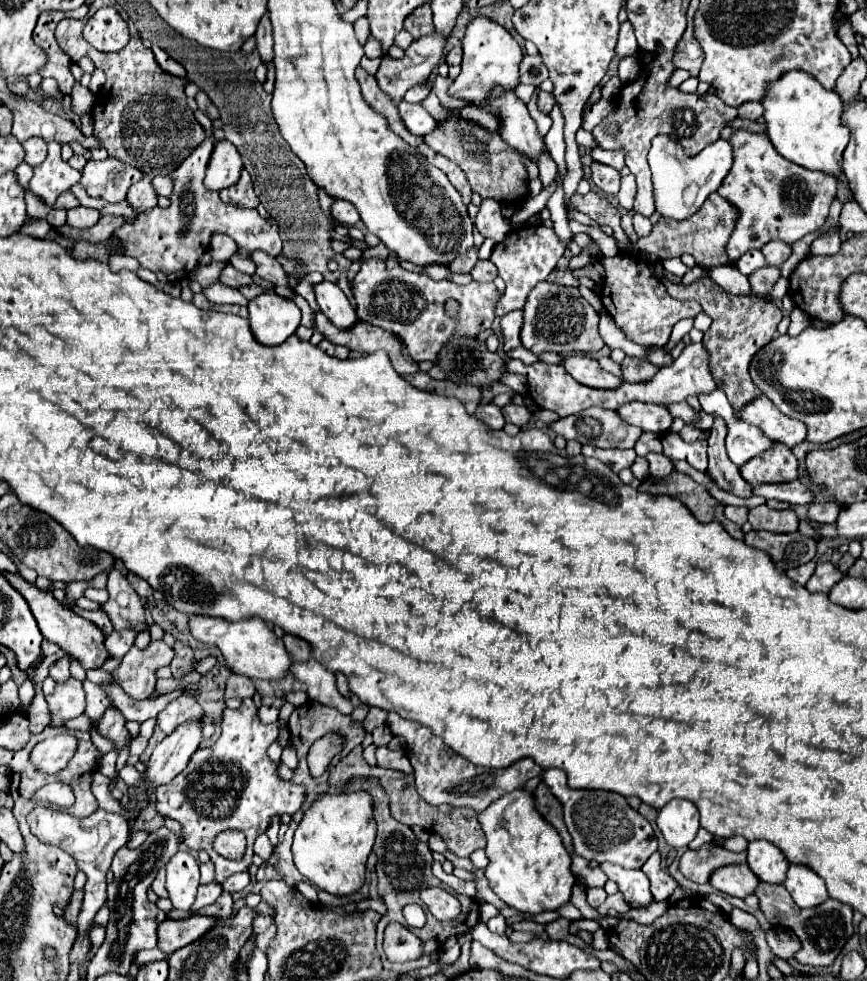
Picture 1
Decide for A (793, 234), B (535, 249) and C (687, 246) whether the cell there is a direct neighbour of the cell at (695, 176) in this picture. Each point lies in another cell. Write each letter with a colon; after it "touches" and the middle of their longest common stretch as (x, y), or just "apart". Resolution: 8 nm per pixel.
A: touches (731, 166)
B: apart
C: touches (693, 214)

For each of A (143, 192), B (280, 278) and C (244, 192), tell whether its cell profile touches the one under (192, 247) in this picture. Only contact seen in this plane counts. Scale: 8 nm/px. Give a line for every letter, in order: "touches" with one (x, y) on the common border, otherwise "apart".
A: touches (147, 210)
B: touches (264, 252)
C: touches (234, 203)

